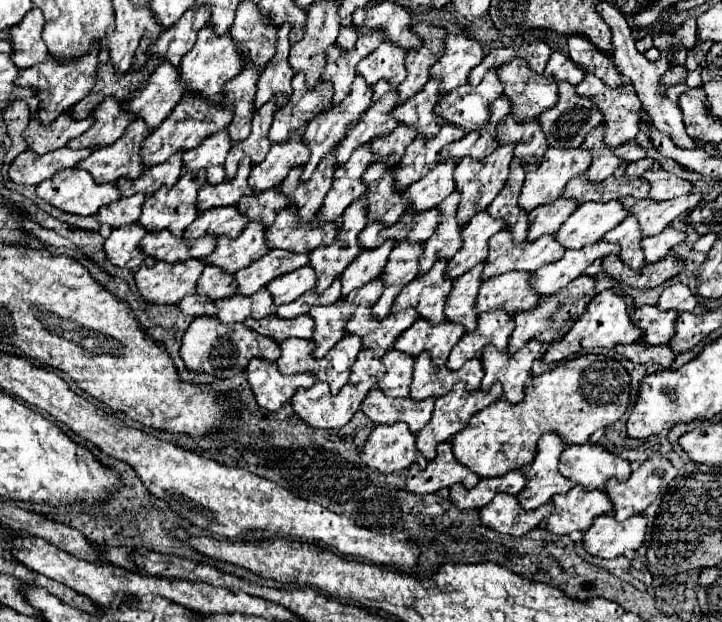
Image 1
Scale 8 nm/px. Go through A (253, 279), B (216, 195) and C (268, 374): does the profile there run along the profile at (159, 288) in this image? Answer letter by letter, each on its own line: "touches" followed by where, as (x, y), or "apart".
A: apart
B: apart
C: apart

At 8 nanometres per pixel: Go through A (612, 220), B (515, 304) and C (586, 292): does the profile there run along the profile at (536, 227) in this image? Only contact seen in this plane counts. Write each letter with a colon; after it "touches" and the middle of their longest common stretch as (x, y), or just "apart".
A: touches (565, 220)
B: apart
C: apart

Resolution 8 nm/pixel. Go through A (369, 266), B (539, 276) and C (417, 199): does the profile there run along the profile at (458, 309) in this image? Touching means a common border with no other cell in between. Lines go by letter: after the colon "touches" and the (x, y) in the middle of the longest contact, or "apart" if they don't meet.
A: apart
B: apart
C: apart

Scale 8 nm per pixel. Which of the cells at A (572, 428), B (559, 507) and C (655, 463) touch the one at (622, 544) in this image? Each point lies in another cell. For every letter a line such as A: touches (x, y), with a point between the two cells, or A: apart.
A: apart
B: touches (594, 518)
C: touches (623, 520)

